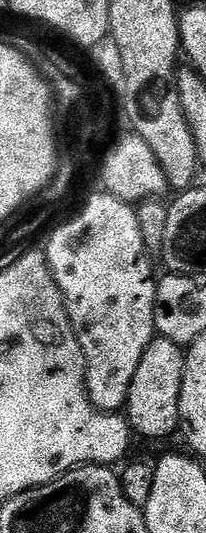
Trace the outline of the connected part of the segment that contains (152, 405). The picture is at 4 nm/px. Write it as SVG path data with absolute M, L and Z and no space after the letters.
M159 337L152 340L146 353L142 353L142 361L138 361L134 381L130 381L126 408L128 425L139 438L141 435L144 439L164 439L181 430L180 394L185 354L185 348L181 344Z

